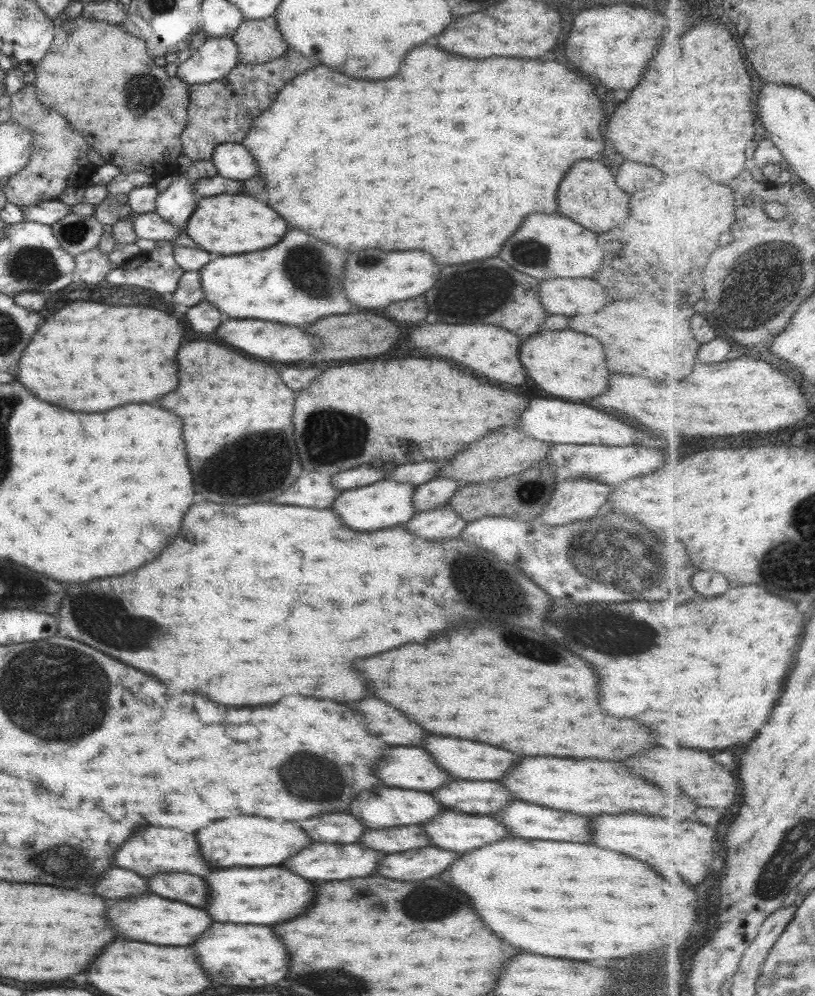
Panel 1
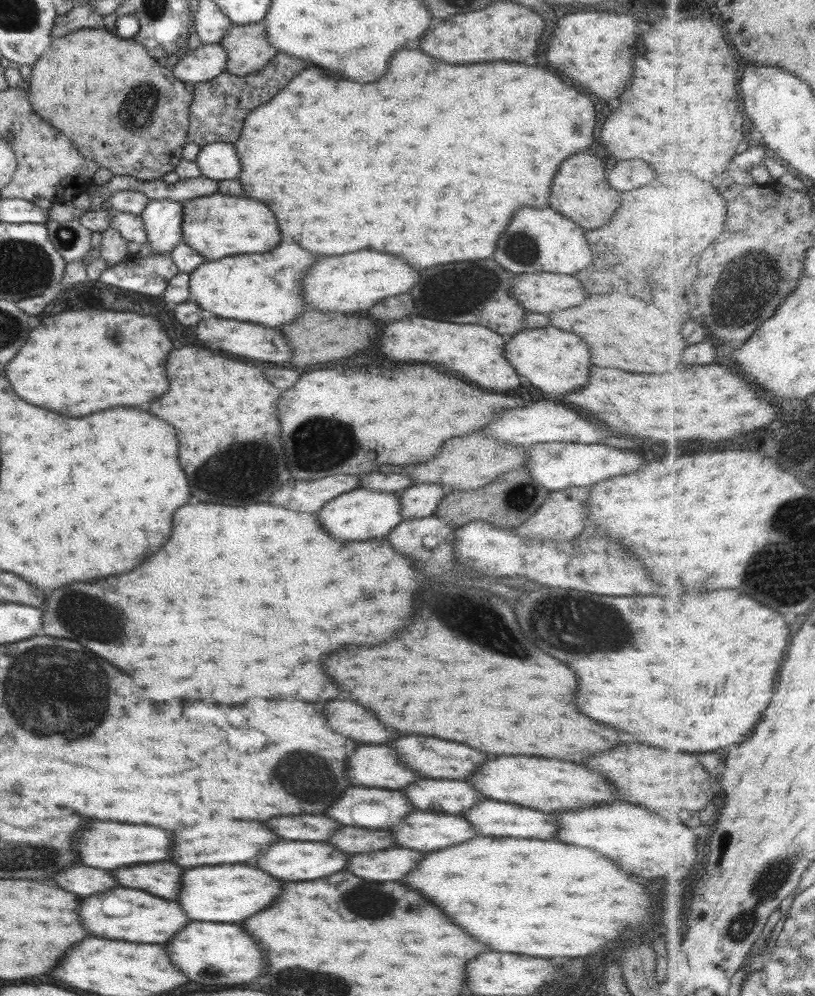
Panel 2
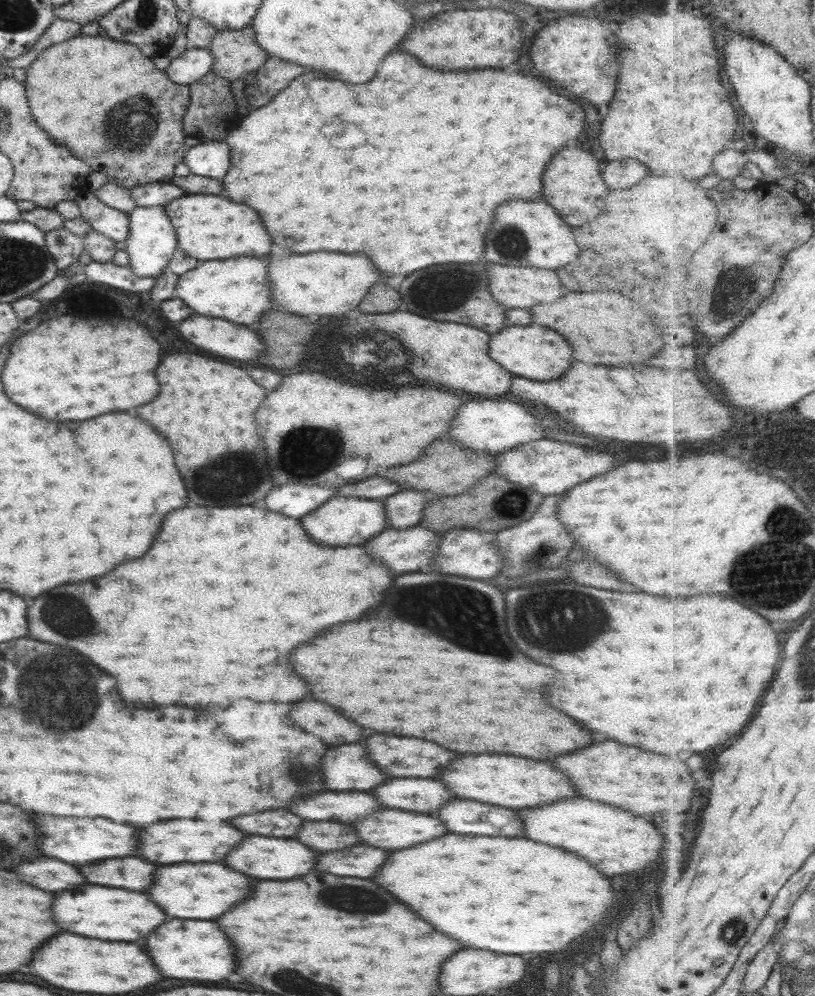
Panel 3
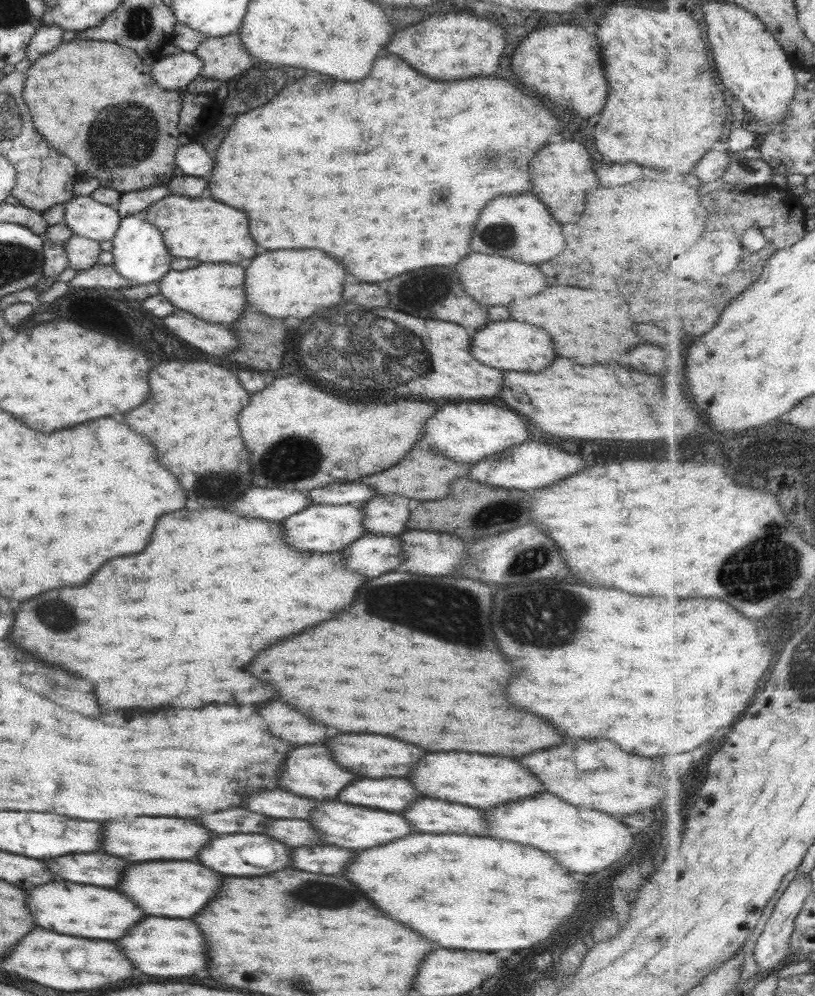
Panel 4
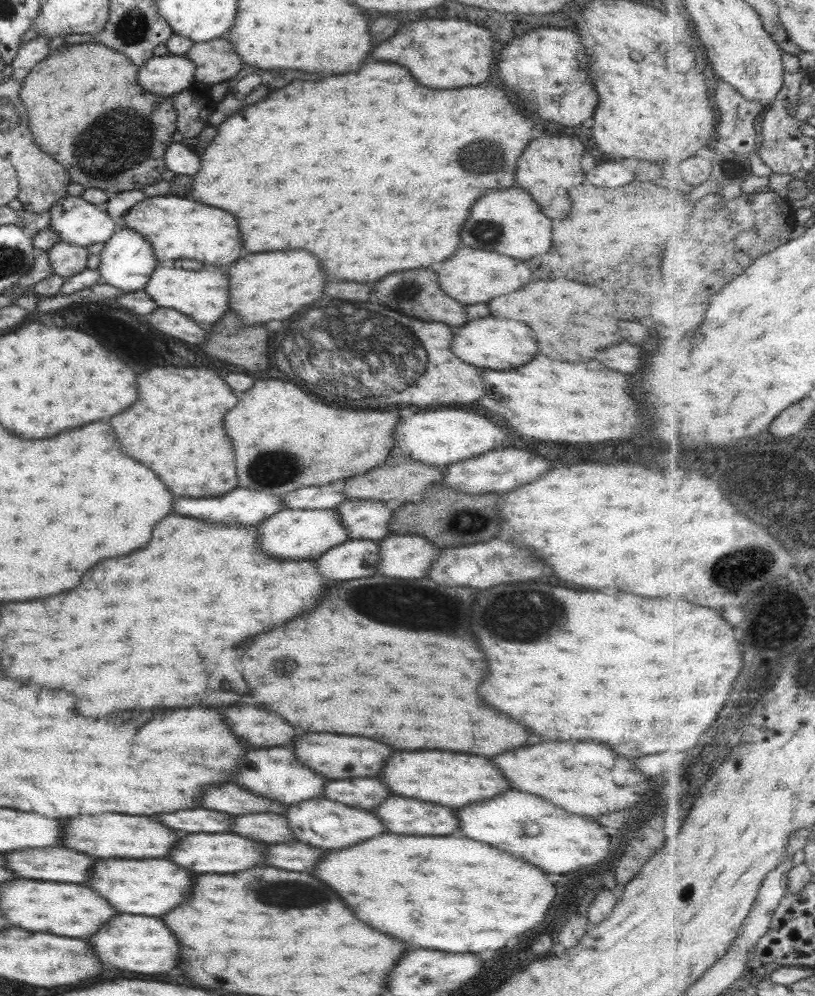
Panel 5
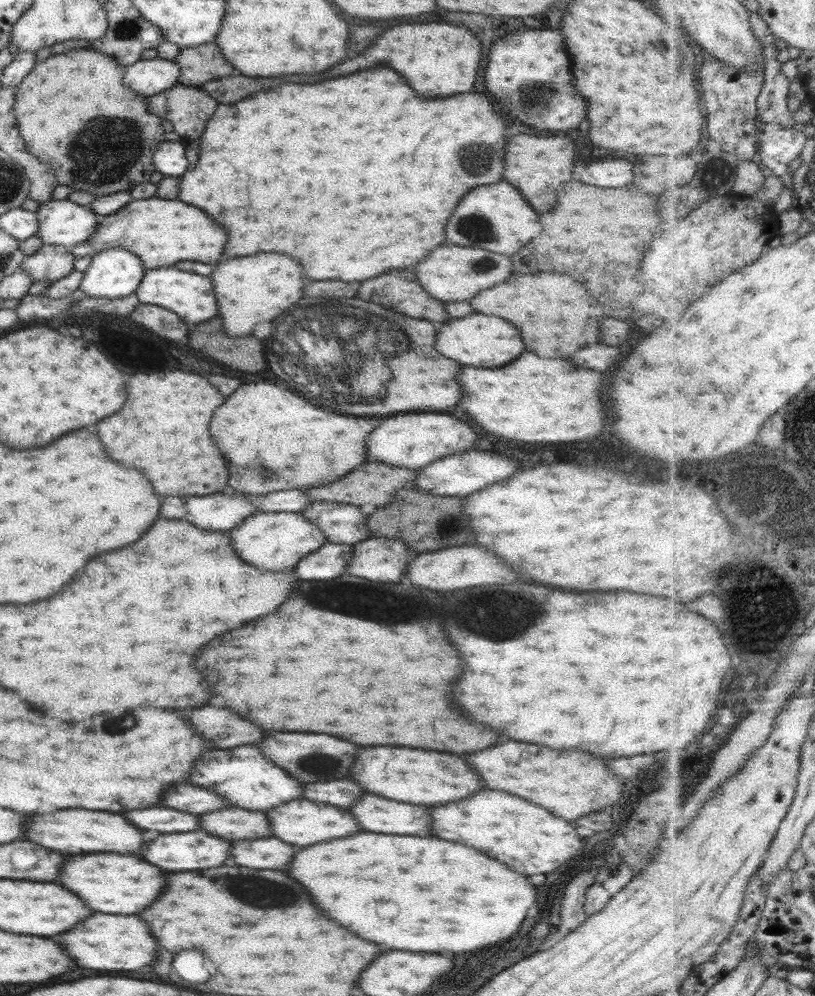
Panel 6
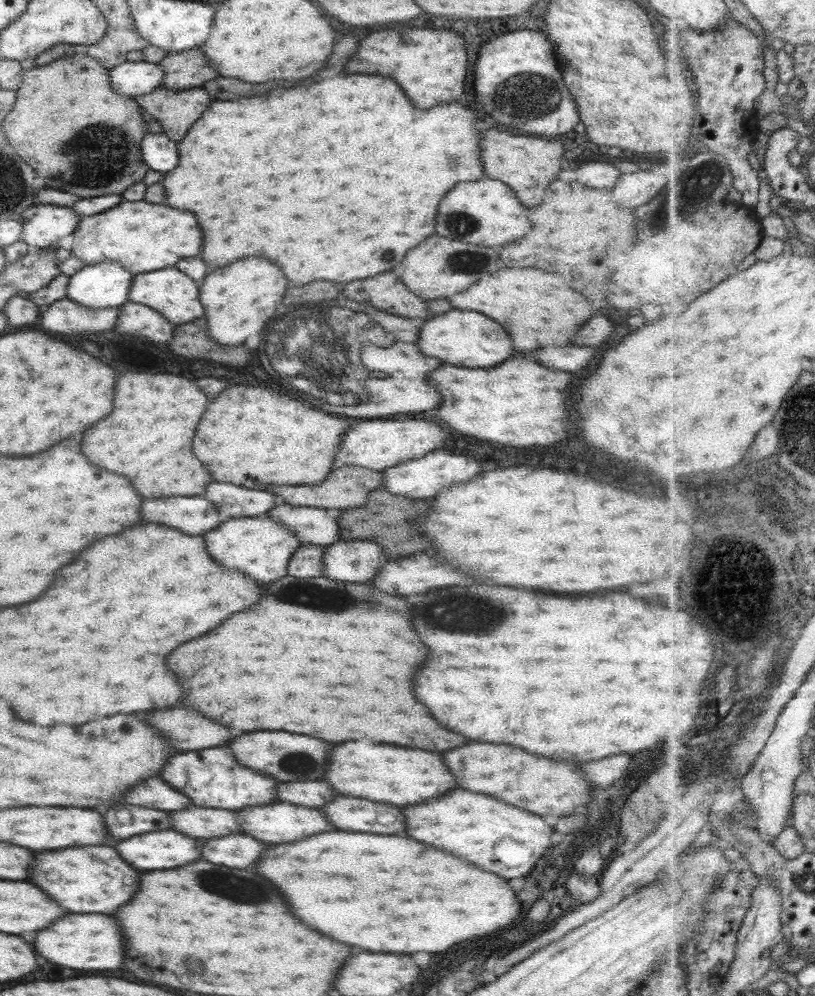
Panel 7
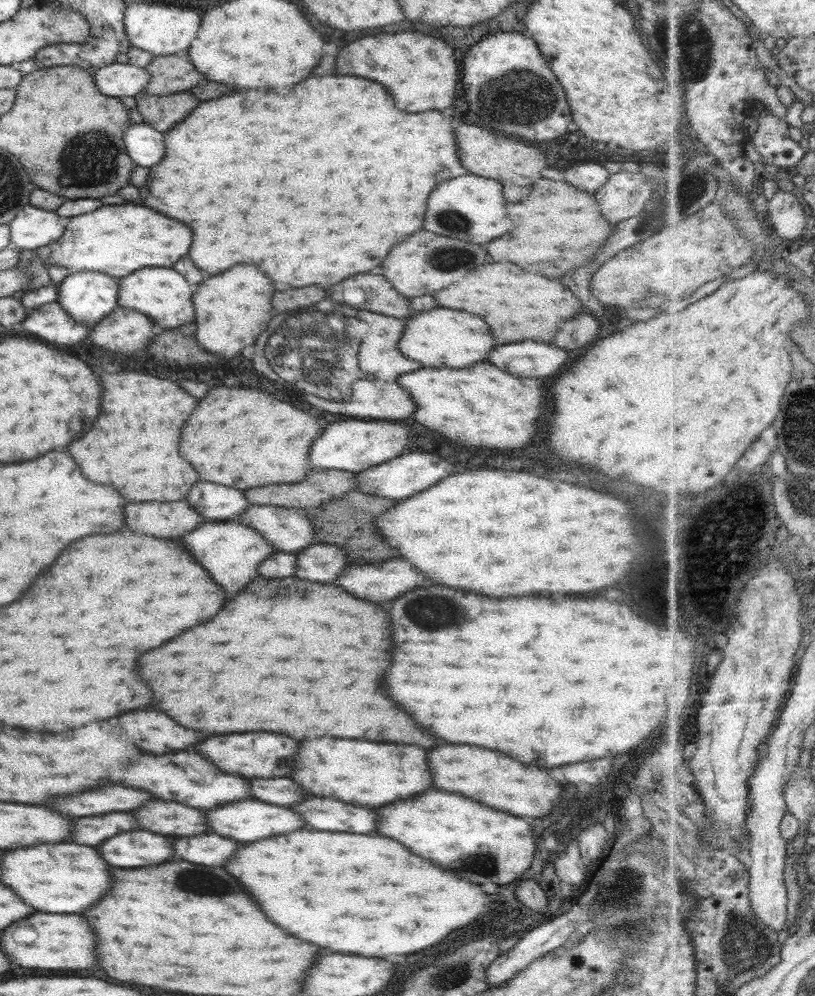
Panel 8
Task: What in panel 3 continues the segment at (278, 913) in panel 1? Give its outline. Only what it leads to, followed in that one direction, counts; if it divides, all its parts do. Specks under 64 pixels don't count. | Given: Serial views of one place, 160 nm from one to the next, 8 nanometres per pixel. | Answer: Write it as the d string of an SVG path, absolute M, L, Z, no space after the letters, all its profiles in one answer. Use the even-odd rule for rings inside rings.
M203 862L203 864L173 864L173 866L157 866L151 872L151 884L143 894L155 902L155 906L171 918L185 920L213 920L223 910L231 908L247 890L251 890L251 878L247 880L243 874L235 874L223 864Z

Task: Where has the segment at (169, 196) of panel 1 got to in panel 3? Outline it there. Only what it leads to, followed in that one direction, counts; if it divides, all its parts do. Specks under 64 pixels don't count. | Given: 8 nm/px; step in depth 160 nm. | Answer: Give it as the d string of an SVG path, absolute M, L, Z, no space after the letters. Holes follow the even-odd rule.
M161 206L135 207L127 212L128 233L124 251L128 268L137 278L155 278L166 270L177 246L175 231Z

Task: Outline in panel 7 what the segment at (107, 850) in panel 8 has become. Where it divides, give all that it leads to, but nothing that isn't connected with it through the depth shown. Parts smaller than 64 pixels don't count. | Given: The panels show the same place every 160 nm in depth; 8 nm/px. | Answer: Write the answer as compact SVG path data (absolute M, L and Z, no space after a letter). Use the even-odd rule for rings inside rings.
M173 830L147 832L115 844L121 860L137 870L167 870L199 858L195 840Z

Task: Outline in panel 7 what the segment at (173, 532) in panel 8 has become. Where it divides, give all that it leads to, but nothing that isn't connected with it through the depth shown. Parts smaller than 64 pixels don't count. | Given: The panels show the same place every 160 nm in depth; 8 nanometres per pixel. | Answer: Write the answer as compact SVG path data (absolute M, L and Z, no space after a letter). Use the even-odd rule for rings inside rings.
M169 496L165 500L145 500L139 504L139 516L145 522L165 524L165 527L185 532L187 536L197 536L219 526L219 516L215 507L202 496Z

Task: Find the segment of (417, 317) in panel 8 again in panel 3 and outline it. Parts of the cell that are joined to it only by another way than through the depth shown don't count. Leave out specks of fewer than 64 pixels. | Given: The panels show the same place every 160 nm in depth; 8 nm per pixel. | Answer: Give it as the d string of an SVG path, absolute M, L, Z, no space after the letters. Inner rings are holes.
M527 324L527 326L507 326L496 332L495 336L489 338L487 356L493 362L497 362L503 370L515 376L523 376L529 380L551 380L559 378L559 374L563 374L563 370L569 366L571 348L557 332L543 326Z

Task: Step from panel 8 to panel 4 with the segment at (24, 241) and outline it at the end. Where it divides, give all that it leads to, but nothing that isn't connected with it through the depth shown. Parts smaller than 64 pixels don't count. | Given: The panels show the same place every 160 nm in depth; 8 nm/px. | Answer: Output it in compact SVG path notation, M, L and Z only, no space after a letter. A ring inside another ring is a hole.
M75 196L63 203L62 222L75 236L95 242L111 240L117 230L119 213L114 207L105 206L89 196Z

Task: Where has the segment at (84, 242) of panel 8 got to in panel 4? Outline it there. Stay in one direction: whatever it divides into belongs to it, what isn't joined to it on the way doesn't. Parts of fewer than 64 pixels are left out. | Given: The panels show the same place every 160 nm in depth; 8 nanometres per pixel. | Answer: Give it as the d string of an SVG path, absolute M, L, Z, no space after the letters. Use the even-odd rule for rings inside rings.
M168 194L143 210L143 220L153 225L161 234L163 246L174 258L195 258L200 263L241 262L249 260L255 244L247 232L247 218L243 212L223 206L215 200L199 200Z

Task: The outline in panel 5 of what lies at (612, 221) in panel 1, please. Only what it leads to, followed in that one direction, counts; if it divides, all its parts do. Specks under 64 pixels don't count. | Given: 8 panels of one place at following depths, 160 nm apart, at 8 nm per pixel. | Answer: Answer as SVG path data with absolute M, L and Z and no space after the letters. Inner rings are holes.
M549 136L549 138L531 140L515 162L517 186L521 186L525 192L529 192L531 198L539 204L541 212L551 220L561 220L567 214L567 210L569 210L567 188L583 182L583 174L579 168L581 154L583 154L583 146L579 144L577 138L565 138L565 136L551 138Z

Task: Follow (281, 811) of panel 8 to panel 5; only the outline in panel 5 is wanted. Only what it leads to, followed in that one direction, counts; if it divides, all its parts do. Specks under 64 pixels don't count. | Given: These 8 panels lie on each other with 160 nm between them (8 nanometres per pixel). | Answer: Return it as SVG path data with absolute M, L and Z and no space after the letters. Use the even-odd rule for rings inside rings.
M323 796L286 806L282 815L285 817L289 830L293 832L295 840L315 848L323 848L323 850L339 850L385 832L381 822L373 814L365 810L355 810L355 807L333 802Z

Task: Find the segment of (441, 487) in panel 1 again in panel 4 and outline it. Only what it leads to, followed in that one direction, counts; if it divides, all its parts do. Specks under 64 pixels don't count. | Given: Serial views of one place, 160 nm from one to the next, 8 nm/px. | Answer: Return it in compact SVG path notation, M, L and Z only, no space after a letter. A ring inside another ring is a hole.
M391 494L373 495L361 504L362 522L365 534L398 536L405 530L405 521L412 506L412 500Z

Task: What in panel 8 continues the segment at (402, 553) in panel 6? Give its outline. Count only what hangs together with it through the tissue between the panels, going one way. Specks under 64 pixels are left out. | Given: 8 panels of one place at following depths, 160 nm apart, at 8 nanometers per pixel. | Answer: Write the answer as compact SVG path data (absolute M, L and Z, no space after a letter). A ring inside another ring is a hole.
M313 543L294 553L293 576L316 583L329 583L349 564L344 550L331 543Z

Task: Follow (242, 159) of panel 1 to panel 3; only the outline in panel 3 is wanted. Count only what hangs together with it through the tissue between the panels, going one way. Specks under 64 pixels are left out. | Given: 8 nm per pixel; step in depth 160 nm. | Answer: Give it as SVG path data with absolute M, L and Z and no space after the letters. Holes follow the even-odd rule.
M201 141L184 152L183 160L191 174L217 179L227 172L227 146L223 141Z

